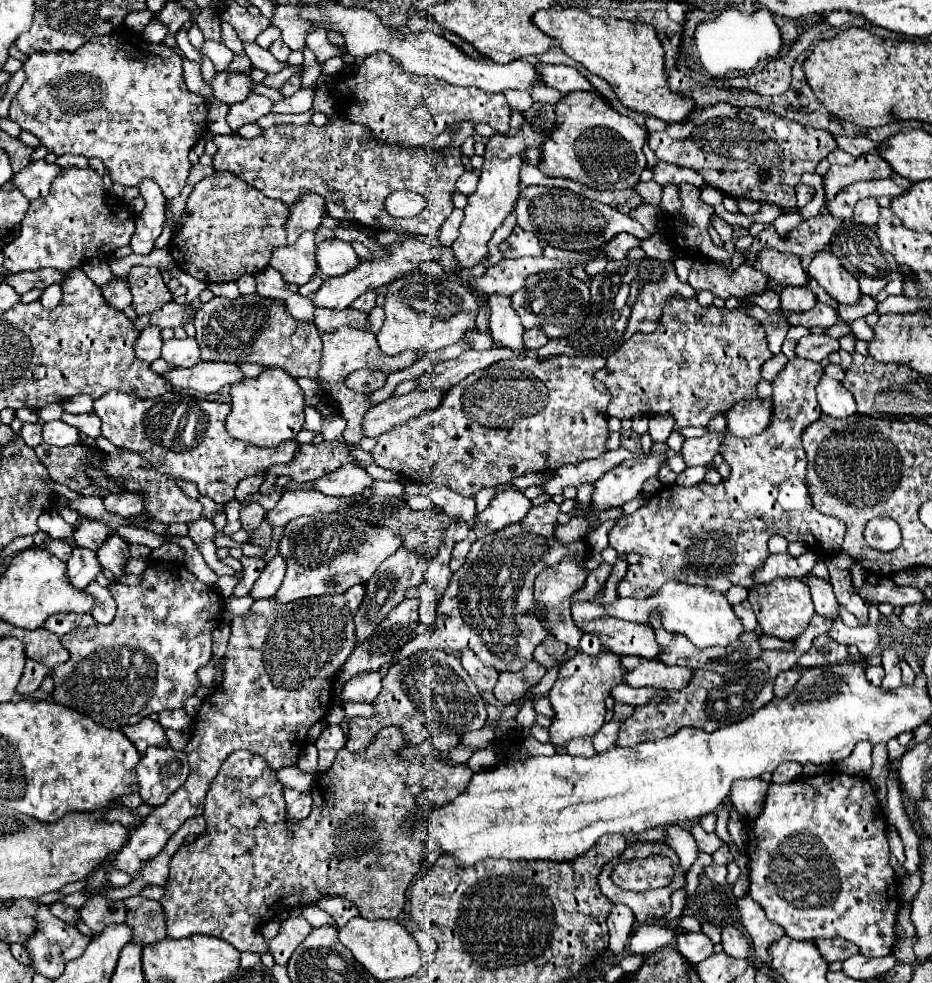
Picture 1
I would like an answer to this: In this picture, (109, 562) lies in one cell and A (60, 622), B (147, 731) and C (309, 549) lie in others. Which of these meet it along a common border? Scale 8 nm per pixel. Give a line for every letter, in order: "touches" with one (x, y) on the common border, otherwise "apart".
A: apart
B: apart
C: apart

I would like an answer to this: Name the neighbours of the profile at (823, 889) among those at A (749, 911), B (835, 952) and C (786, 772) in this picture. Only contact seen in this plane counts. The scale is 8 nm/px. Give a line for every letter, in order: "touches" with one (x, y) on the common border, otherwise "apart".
A: touches (765, 913)
B: touches (843, 939)
C: touches (786, 782)

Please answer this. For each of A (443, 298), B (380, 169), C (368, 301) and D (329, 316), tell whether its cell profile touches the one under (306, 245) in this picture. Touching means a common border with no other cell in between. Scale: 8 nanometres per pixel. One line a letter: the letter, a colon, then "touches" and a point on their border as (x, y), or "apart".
A: apart
B: apart
C: apart
D: apart

